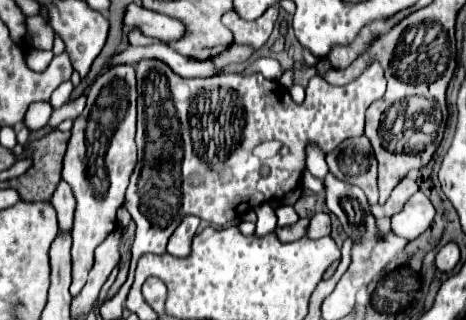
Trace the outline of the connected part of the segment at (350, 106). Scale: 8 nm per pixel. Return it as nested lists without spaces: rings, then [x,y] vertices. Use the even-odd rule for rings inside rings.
[[[140,61],[136,67],[136,75],[138,163],[134,173],[130,175],[126,203],[117,211],[117,222],[122,227],[126,227],[131,219],[136,223],[130,281],[140,255],[164,253],[176,225],[182,221],[182,217],[192,215],[192,209],[210,209],[210,223],[216,227],[224,227],[226,223],[240,217],[240,213],[244,215],[248,209],[258,207],[270,199],[280,199],[288,191],[296,189],[300,181],[300,171],[306,167],[306,143],[316,141],[324,153],[330,153],[330,149],[334,149],[344,139],[364,135],[364,113],[386,91],[384,71],[378,61],[372,61],[358,79],[344,87],[332,87],[318,75],[312,77],[306,89],[306,99],[300,105],[290,99],[288,91],[278,81],[270,81],[260,73],[244,75],[226,71],[214,77],[184,79],[162,61]],[[262,143],[274,145],[272,153],[268,151],[268,157],[258,157],[254,151]]]

